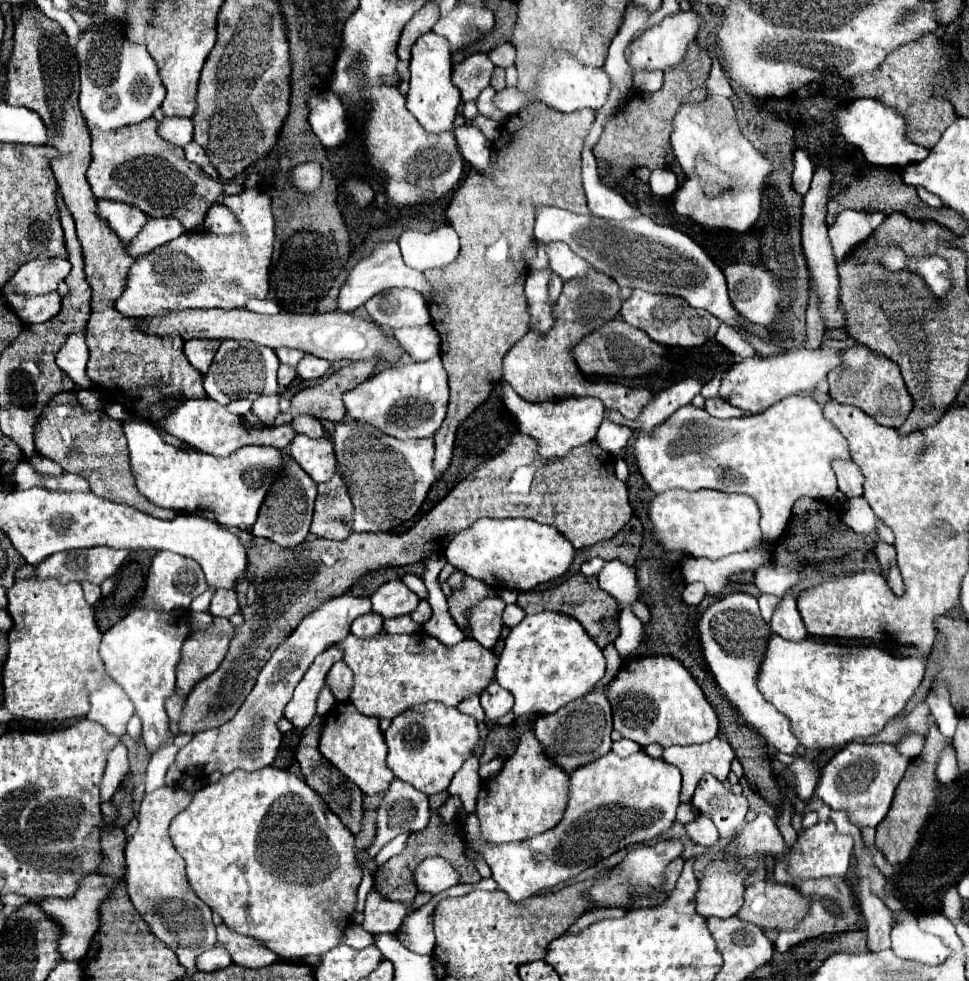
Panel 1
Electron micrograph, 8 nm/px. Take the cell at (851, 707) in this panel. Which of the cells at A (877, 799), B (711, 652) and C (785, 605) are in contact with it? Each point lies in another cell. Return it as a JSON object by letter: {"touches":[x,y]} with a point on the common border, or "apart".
{"A":{"touches":[851,742]},"B":{"touches":[767,700]},"C":{"touches":[788,638]}}

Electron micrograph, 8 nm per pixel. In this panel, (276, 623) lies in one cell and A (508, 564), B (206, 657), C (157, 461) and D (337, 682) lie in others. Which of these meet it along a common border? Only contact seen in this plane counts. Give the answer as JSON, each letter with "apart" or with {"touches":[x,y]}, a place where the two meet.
{"A":{"touches":[514,517]},"B":{"touches":[218,665]},"C":{"touches":[241,527]},"D":"apart"}

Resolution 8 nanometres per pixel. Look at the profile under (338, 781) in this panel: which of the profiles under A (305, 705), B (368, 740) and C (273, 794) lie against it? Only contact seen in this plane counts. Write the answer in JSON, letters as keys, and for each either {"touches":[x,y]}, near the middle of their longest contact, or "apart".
{"A":{"touches":[309,722]},"B":{"touches":[333,764]},"C":{"touches":[327,806]}}

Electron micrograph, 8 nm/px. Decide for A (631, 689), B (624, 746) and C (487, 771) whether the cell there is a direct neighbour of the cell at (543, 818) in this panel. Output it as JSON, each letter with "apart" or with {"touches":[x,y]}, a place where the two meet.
{"A":"apart","B":"apart","C":{"touches":[498,773]}}

